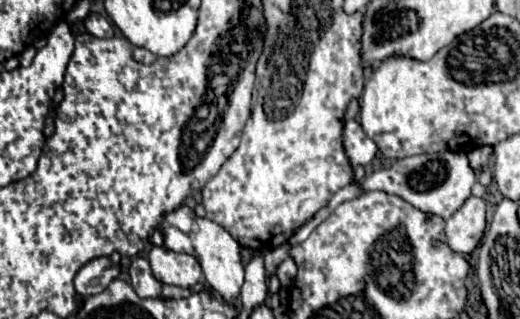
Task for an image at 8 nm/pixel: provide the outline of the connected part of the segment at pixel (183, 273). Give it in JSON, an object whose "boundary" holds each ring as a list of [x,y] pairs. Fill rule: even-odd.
{"boundary":[[[154,246],[148,252],[148,262],[152,266],[152,274],[162,284],[190,288],[202,278],[202,268],[194,256],[178,254],[172,250],[164,250]]]}

